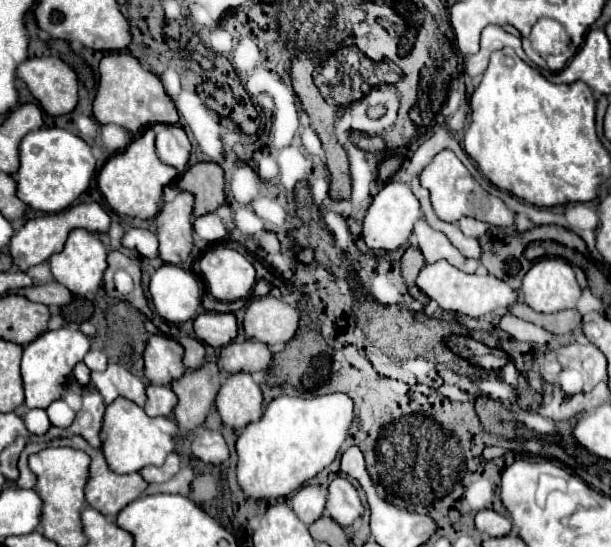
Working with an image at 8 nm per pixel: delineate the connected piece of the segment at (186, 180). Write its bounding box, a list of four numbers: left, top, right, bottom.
[177,162,225,216]

